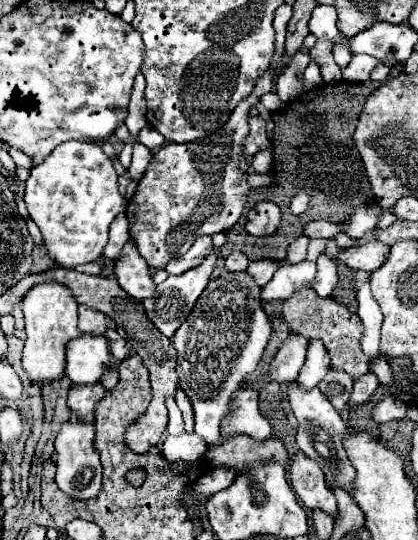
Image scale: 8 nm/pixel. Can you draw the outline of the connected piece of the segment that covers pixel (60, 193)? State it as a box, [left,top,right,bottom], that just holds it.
[24,141,128,269]

